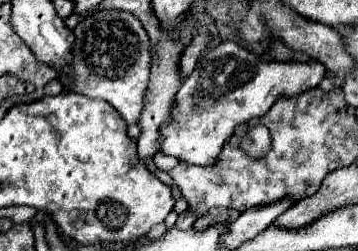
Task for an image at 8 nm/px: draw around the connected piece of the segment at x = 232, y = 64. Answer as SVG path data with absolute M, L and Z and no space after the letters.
M232 41L212 47L198 59L198 67L186 77L176 93L174 119L168 125L162 125L160 151L186 163L210 165L226 143L226 137L234 133L236 125L252 117L262 117L282 95L294 97L318 87L324 75L326 67L314 59L306 63L262 61L258 55Z

